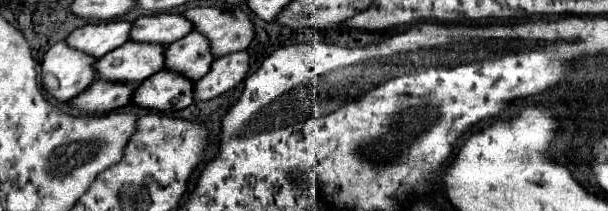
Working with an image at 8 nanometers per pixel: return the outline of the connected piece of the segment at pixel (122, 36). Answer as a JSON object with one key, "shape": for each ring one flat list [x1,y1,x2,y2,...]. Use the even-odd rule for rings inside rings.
{"shape":[[122,20,98,22,76,28,72,34,66,36,64,42,78,52,84,52,94,58,102,58,104,54,112,52,114,48,126,42,126,32,130,32,130,22,122,22]]}

